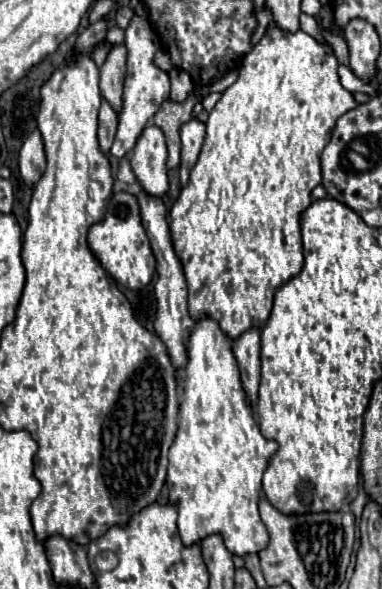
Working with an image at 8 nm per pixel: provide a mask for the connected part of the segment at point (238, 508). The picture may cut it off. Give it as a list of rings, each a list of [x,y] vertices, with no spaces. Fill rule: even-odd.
[[[204,315],[194,323],[188,337],[188,363],[182,379],[182,401],[178,407],[178,429],[168,451],[170,501],[178,505],[178,531],[186,545],[202,541],[206,535],[220,533],[230,553],[244,557],[268,545],[268,531],[260,521],[258,501],[262,497],[262,473],[268,457],[278,449],[274,439],[266,439],[254,419],[250,399],[240,381],[240,369],[232,353],[232,339],[220,329],[218,321]]]

